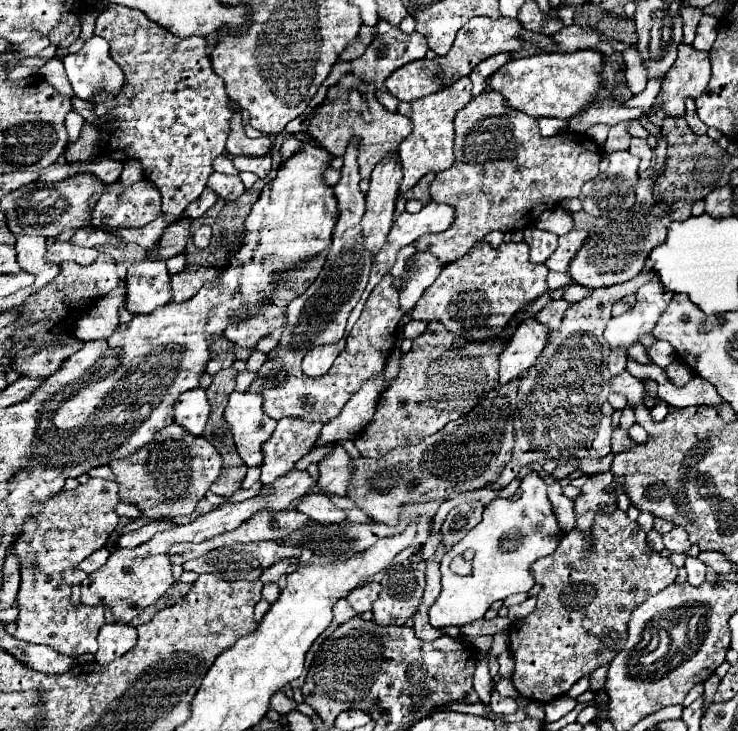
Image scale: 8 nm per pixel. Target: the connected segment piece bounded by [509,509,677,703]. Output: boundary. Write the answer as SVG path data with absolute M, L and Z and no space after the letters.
M617 509L613 515L595 517L595 527L591 529L595 545L587 549L585 535L579 531L569 531L563 535L559 547L553 555L547 555L531 567L535 583L541 585L537 595L537 607L527 617L511 625L511 655L515 659L513 683L521 697L529 701L547 703L555 697L565 695L581 677L599 669L605 663L611 663L613 657L623 649L627 641L627 623L631 613L649 597L671 583L675 583L677 567L661 557L657 551L651 551L645 541L645 531L629 521L629 517Z

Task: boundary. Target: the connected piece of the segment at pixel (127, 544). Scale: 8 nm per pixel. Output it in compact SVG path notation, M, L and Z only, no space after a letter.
M163 519L163 521L151 521L151 523L143 525L143 527L139 527L137 531L131 531L131 533L121 535L119 541L115 543L115 547L117 547L117 549L131 549L131 547L137 547L137 545L145 543L147 539L151 539L155 533L165 531L167 527L173 527L173 523L167 521L167 519Z

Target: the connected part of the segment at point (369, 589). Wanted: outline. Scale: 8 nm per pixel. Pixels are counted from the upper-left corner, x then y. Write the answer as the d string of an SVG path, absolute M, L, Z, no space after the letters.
M367 583L367 585L357 587L355 591L351 591L347 595L347 601L357 613L365 613L373 607L373 601L377 599L379 591L381 591L381 583Z

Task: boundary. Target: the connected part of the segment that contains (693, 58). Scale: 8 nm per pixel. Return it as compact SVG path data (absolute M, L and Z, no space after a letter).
M679 45L677 59L675 59L673 67L667 71L667 77L663 79L661 93L657 95L653 107L647 111L649 123L661 127L665 117L685 117L685 99L687 99L687 97L697 99L697 97L705 91L705 87L707 87L707 83L709 83L709 75L711 75L709 53L705 53L705 51L695 51L691 45Z

